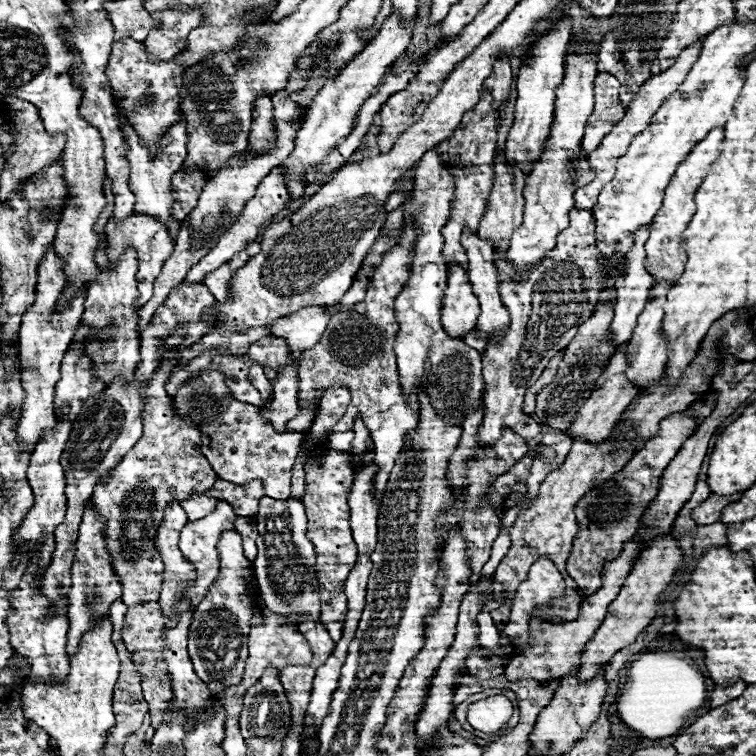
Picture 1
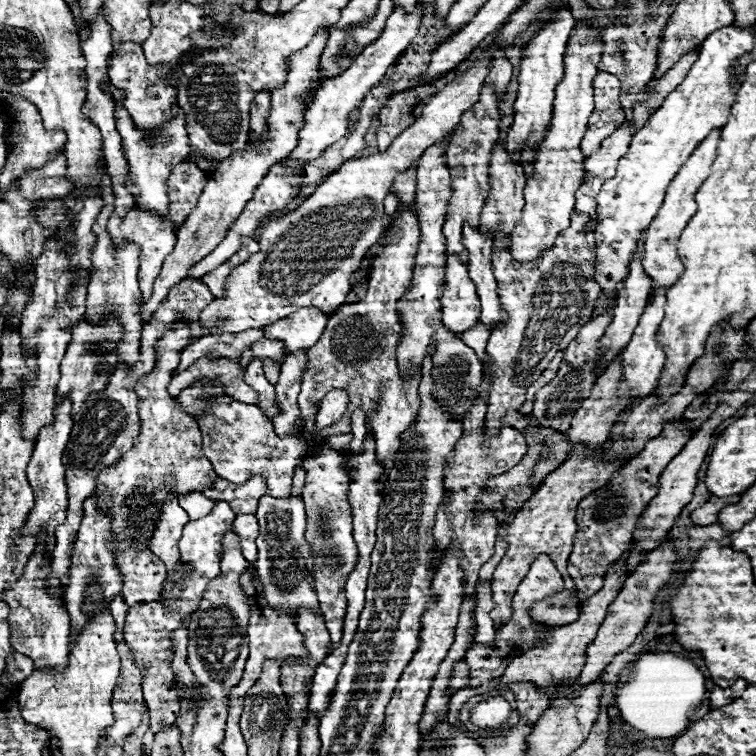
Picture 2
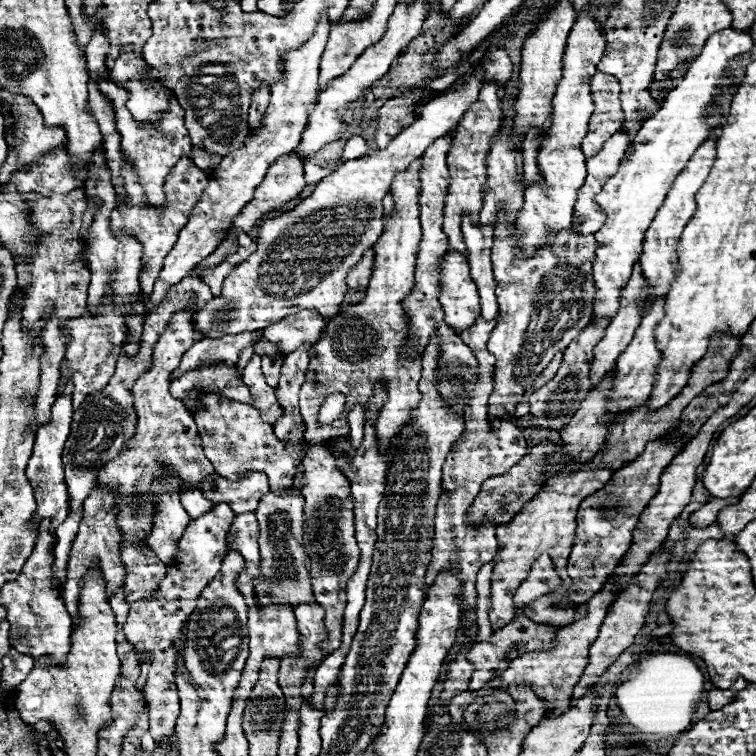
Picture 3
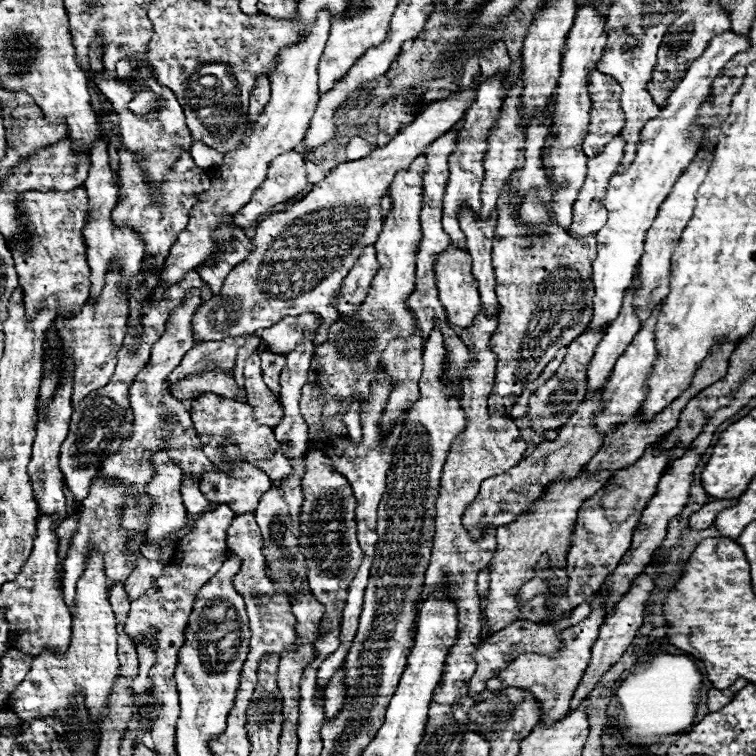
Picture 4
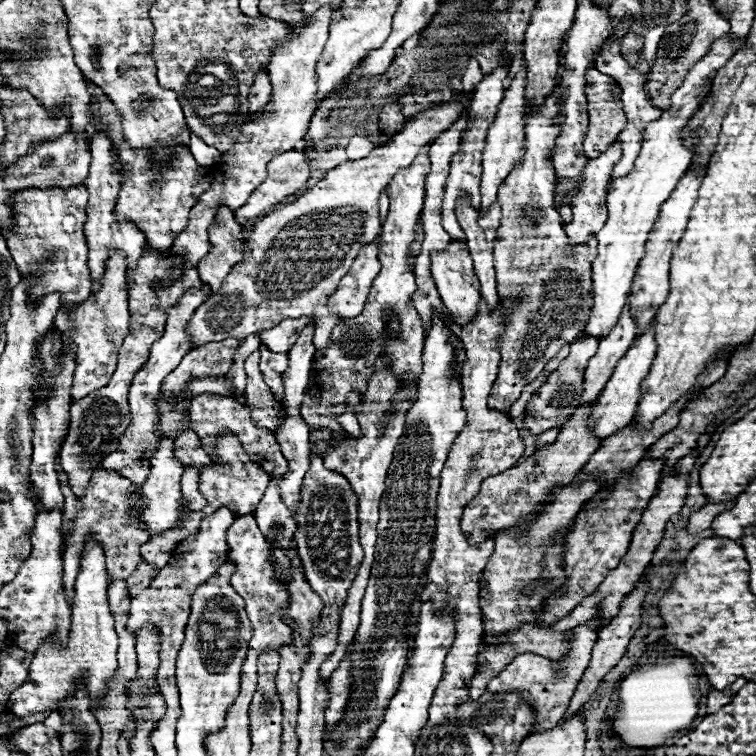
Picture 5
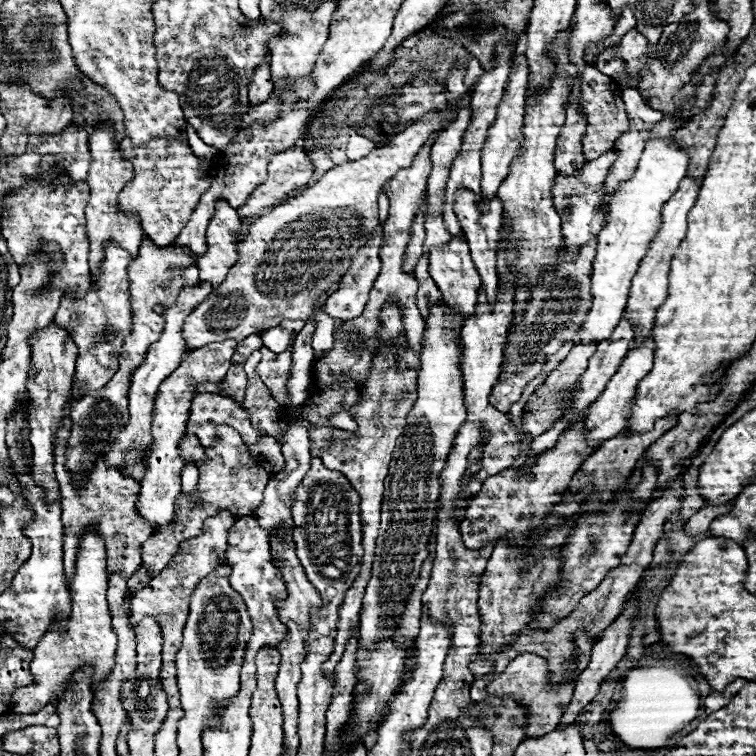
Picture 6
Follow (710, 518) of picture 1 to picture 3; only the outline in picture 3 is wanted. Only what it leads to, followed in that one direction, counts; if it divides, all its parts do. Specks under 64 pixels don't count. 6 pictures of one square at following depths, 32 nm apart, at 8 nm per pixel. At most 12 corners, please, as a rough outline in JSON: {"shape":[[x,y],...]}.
{"shape":[[714,498],[690,516],[694,528],[716,522],[722,508],[738,504],[738,498]]}

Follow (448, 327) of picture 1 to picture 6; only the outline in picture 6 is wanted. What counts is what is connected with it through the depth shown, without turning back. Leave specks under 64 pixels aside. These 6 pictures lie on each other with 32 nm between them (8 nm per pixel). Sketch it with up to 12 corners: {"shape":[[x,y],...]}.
{"shape":[[464,236],[430,250],[430,276],[466,318],[480,276]]}

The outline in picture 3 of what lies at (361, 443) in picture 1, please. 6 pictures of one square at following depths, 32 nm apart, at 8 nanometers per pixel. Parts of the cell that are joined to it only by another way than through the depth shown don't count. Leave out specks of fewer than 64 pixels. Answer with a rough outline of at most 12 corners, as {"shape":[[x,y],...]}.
{"shape":[[364,412],[346,414],[350,442],[360,446],[364,436]]}

